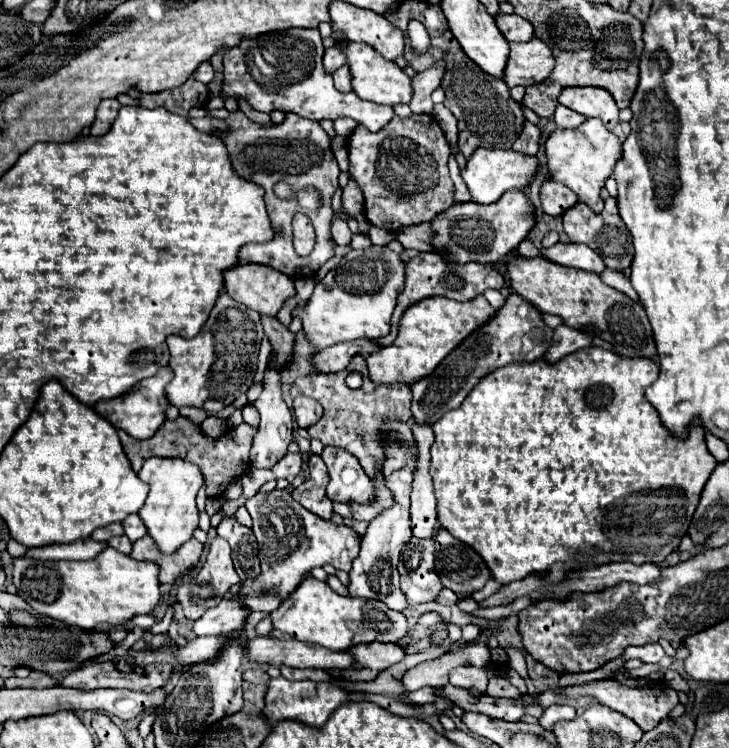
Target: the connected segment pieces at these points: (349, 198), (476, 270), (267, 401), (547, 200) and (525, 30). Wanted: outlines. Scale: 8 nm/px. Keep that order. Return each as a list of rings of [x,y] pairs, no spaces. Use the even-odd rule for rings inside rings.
[[[350,176],[348,186],[342,190],[342,210],[344,210],[344,212],[348,212],[348,214],[350,214],[350,216],[360,224],[360,232],[362,232],[362,234],[366,234],[366,232],[368,232],[368,228],[370,228],[370,224],[366,222],[362,208],[364,208],[362,190],[358,188],[356,180]]]
[[[420,252],[416,258],[412,258],[406,264],[406,288],[402,292],[402,296],[398,298],[398,304],[394,308],[392,314],[392,330],[388,336],[382,337],[382,340],[376,340],[382,346],[390,346],[396,336],[398,336],[398,326],[400,326],[400,318],[404,314],[404,310],[408,310],[412,304],[430,298],[430,296],[446,296],[458,302],[466,302],[466,300],[474,300],[476,296],[484,294],[484,290],[494,288],[494,290],[502,290],[504,288],[504,278],[502,274],[494,268],[494,266],[482,266],[476,262],[468,262],[464,266],[456,266],[452,262],[446,262],[446,258],[442,258],[438,252]]]
[[[276,368],[266,370],[264,390],[262,390],[260,398],[254,402],[254,406],[260,412],[260,426],[258,426],[258,434],[254,436],[254,444],[250,450],[250,464],[254,464],[254,468],[272,468],[276,462],[280,462],[286,456],[288,444],[294,438],[292,436],[292,412],[288,410],[288,406],[282,400],[280,372]]]
[[[554,180],[544,182],[544,186],[540,190],[540,200],[542,200],[542,208],[548,216],[562,216],[568,208],[578,204],[578,196],[570,188],[566,188],[564,184],[554,182]]]
[[[500,14],[496,24],[508,42],[528,42],[534,38],[532,24],[516,14]]]

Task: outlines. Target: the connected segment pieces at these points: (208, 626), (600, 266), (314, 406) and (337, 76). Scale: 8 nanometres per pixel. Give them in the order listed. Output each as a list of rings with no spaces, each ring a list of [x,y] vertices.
[[[222,600],[218,606],[206,610],[206,614],[194,622],[194,632],[198,636],[216,636],[228,632],[240,632],[250,616],[248,608],[232,600]]]
[[[558,242],[550,248],[542,248],[542,256],[554,264],[578,268],[578,270],[592,270],[596,274],[600,274],[606,268],[602,258],[586,244],[562,244],[562,242]]]
[[[306,396],[294,398],[292,410],[294,410],[296,424],[298,424],[300,428],[310,428],[310,426],[316,424],[316,420],[322,416],[322,406],[320,406],[316,400],[306,398]]]
[[[344,64],[342,68],[338,68],[338,72],[334,72],[332,74],[334,76],[334,84],[336,84],[336,88],[340,90],[340,92],[350,92],[352,90],[352,76],[350,76],[350,68],[348,68],[348,64]]]

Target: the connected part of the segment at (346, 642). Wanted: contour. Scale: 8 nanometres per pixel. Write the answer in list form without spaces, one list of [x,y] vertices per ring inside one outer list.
[[[308,578],[304,580],[294,594],[286,602],[282,602],[270,614],[274,630],[280,630],[292,638],[298,638],[306,644],[318,644],[328,650],[348,650],[354,644],[368,642],[396,642],[406,636],[406,618],[386,608],[386,604],[378,604],[378,600],[354,600],[338,596],[328,584]]]

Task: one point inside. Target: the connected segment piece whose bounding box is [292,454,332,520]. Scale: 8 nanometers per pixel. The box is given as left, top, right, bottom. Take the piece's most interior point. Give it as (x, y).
(311, 494)

